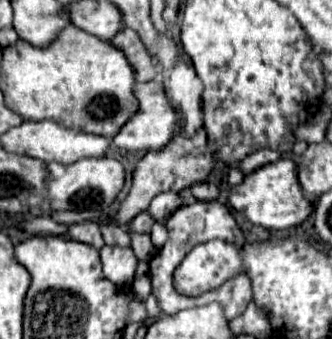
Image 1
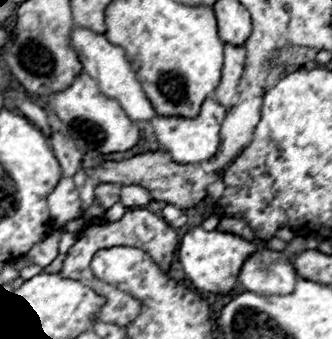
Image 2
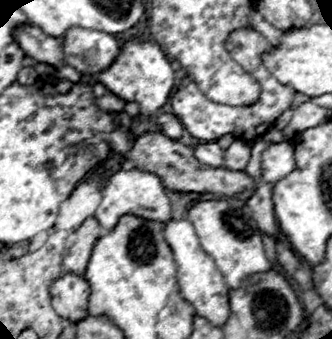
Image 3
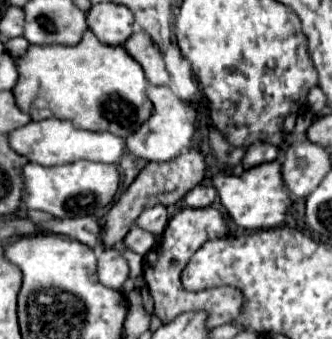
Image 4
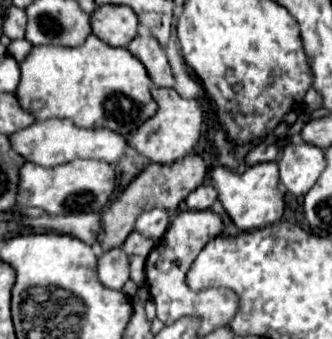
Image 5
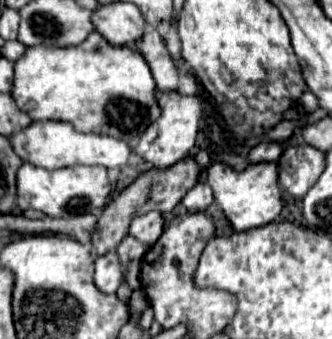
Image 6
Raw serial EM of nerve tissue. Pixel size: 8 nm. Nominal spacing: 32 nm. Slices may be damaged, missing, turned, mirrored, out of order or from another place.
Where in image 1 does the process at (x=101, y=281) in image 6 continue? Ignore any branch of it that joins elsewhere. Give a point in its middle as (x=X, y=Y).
(x=119, y=263)

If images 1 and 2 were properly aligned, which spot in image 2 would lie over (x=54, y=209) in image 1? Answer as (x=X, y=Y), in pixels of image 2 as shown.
(x=59, y=115)

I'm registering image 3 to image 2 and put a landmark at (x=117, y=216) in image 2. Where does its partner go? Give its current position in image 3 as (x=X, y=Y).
(x=225, y=136)

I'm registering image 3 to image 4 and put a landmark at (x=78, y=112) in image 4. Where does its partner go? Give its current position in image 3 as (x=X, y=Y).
(x=163, y=275)

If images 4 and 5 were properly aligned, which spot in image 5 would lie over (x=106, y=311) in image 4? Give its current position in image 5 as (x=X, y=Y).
(x=109, y=311)

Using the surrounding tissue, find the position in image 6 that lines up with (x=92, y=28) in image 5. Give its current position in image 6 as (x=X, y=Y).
(x=91, y=26)

